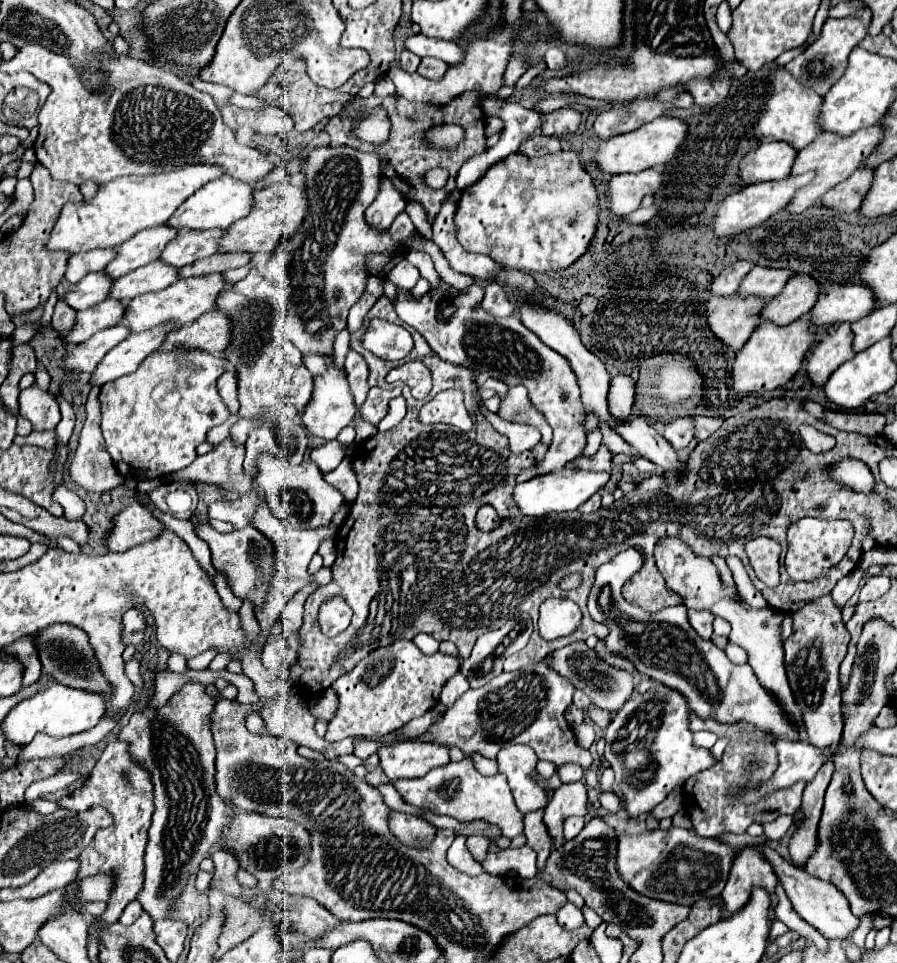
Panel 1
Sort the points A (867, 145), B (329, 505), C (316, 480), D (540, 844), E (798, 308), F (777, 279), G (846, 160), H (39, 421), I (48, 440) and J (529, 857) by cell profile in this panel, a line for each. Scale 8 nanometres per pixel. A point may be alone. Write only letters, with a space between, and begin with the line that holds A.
A G
B C
D
E
F
H
I
J

